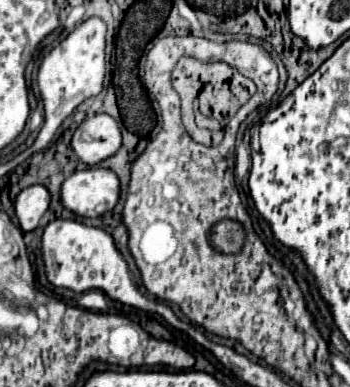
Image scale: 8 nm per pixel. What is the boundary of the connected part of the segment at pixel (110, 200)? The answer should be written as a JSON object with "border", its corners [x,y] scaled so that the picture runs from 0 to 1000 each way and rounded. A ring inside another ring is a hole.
{"border":[[[289,432],[214,442],[174,488],[180,530],[231,561],[289,561],[334,530],[340,509],[340,457]]]}

